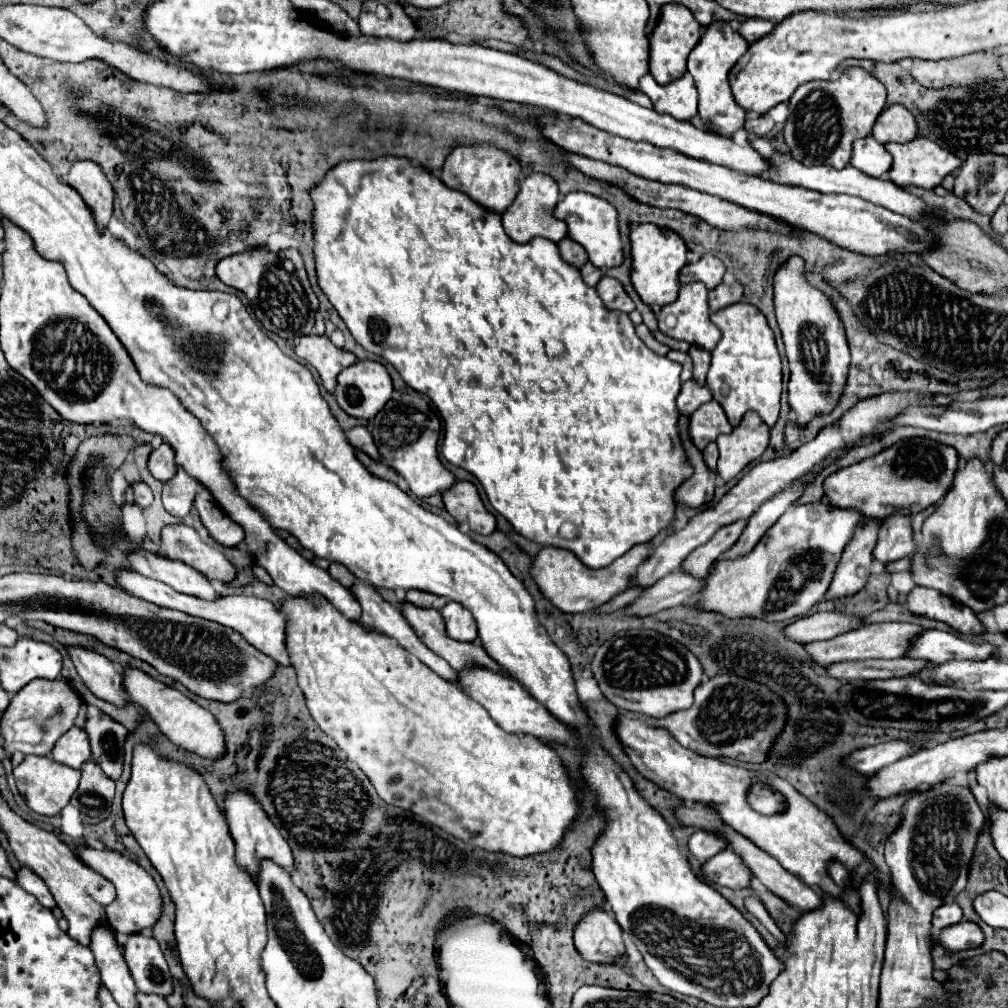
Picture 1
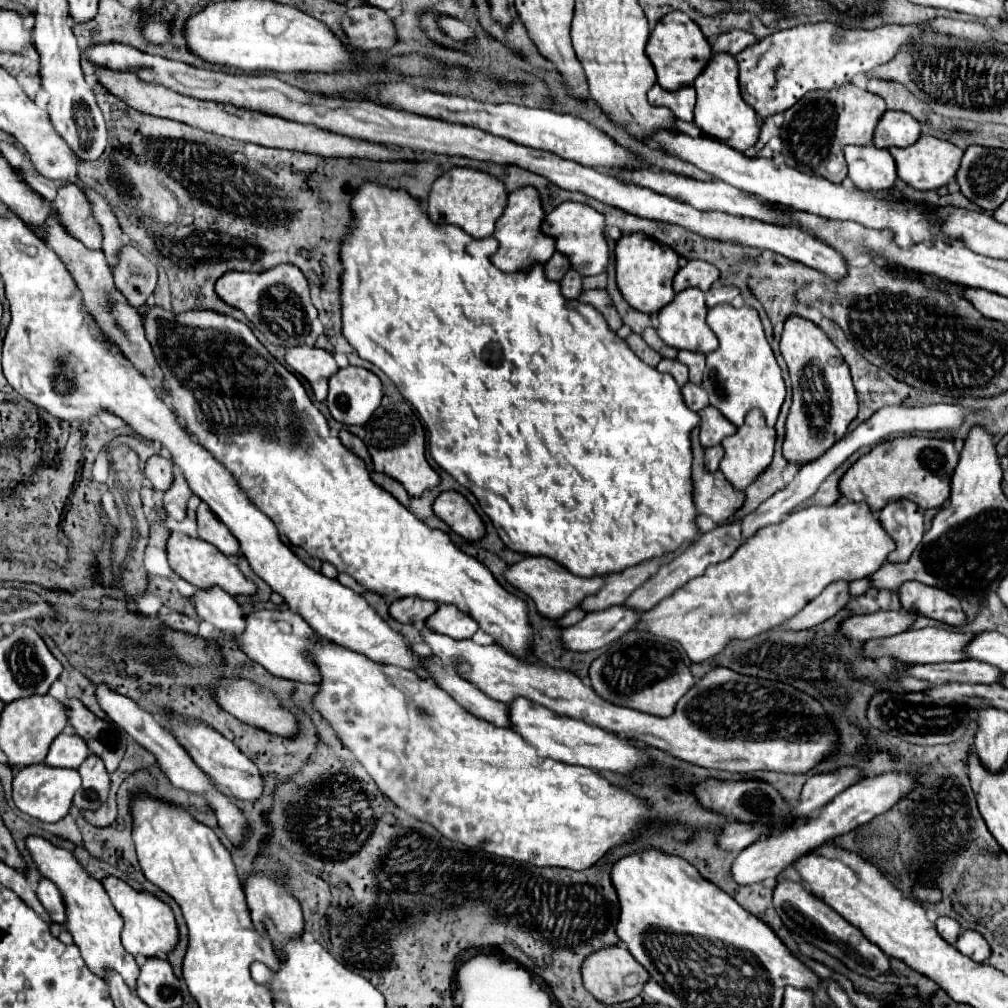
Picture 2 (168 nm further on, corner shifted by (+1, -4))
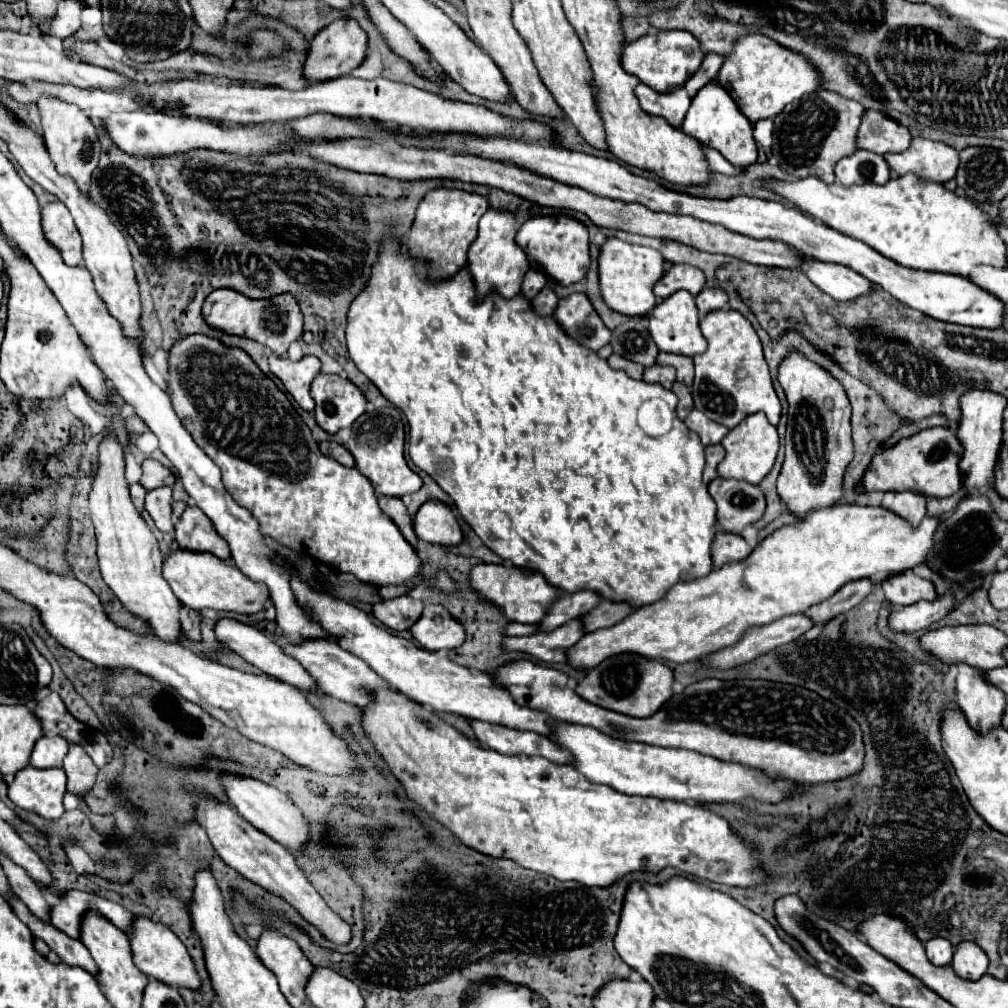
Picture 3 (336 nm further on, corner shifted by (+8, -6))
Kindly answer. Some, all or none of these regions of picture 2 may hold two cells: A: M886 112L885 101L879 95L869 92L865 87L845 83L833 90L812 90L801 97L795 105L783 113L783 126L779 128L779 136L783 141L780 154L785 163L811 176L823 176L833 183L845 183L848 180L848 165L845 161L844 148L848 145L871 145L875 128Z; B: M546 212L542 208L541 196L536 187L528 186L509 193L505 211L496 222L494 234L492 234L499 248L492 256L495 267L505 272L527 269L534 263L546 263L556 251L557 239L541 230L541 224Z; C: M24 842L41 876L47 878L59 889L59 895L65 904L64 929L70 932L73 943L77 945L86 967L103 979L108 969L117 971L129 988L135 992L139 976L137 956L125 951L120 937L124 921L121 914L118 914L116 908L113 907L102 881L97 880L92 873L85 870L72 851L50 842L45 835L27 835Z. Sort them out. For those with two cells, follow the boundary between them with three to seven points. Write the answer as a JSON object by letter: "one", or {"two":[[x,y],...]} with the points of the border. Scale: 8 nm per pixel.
{"A":"one","B":"one","C":"one"}

